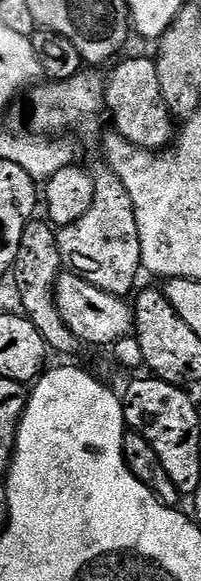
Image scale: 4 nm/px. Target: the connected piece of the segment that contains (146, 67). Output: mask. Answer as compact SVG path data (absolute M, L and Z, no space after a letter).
M130 57L121 61L117 62L119 65L111 71L110 77L108 73L105 78L106 107L109 116L114 116L113 128L136 147L161 151L175 140L176 121L170 116L164 95L160 95L160 79L154 61L146 57Z

